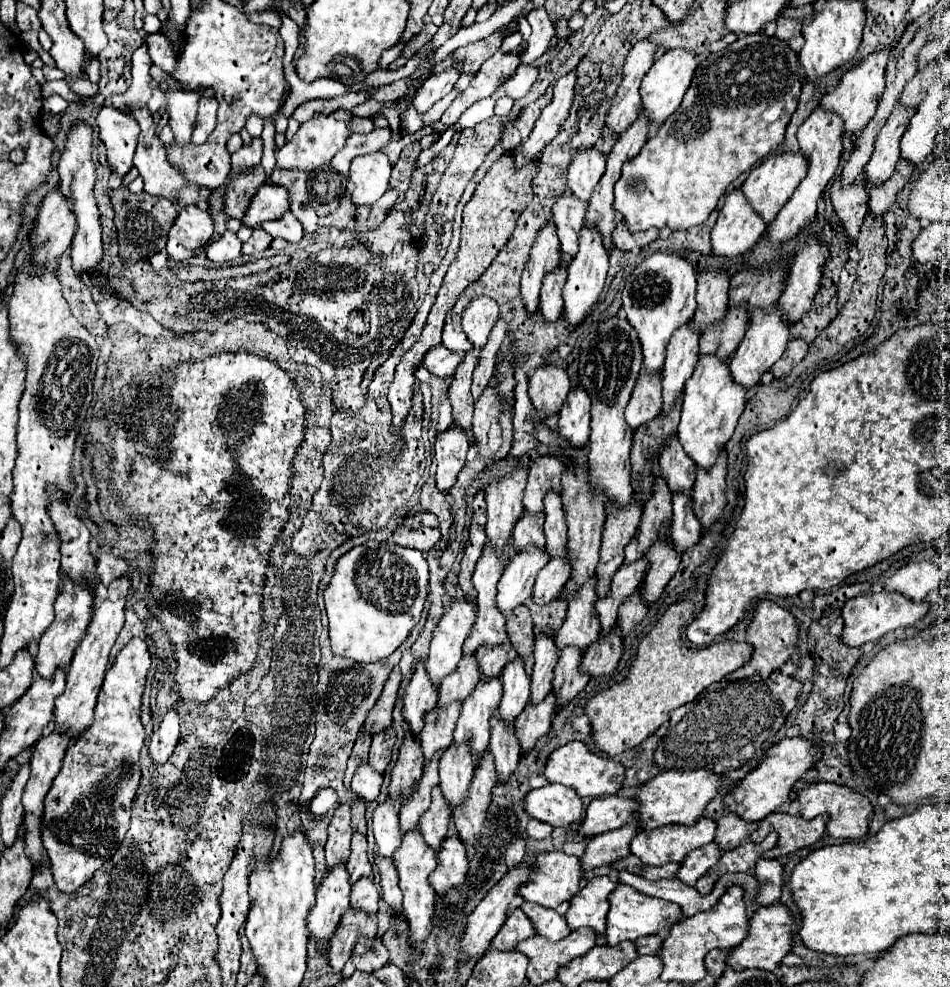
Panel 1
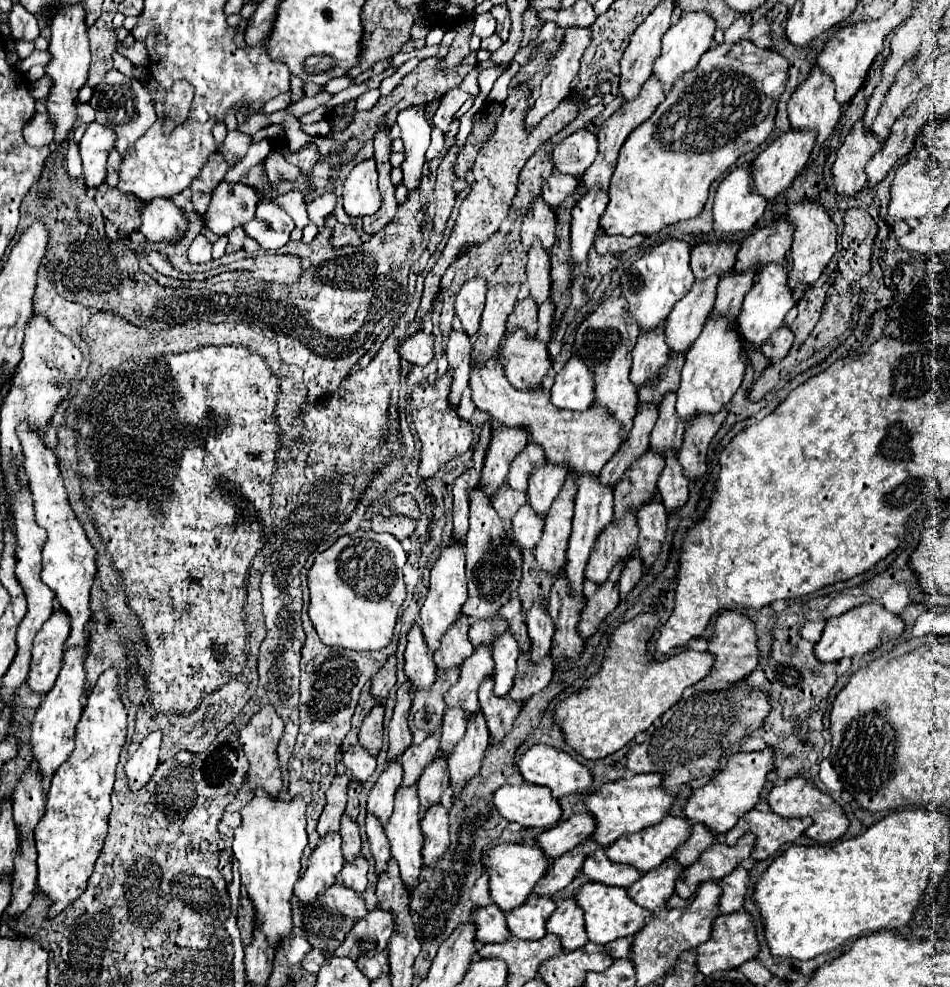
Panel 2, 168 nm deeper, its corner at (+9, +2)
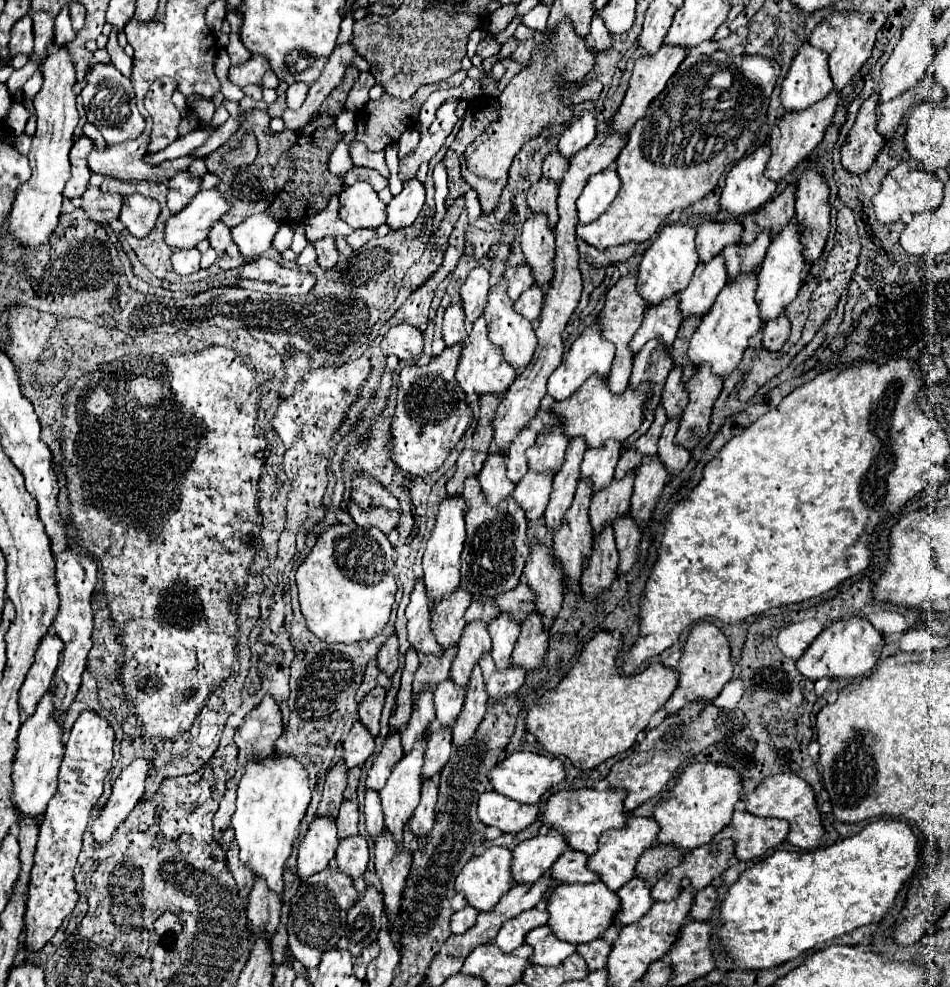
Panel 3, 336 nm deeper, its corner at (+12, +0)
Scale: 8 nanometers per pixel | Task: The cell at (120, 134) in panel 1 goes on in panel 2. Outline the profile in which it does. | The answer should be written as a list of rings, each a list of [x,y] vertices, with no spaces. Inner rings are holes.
[[[91,123],[79,141],[79,155],[83,161],[83,179],[85,187],[97,187],[101,181],[105,181],[107,175],[107,155],[111,147],[115,145],[115,135],[107,127],[101,127],[99,123]]]

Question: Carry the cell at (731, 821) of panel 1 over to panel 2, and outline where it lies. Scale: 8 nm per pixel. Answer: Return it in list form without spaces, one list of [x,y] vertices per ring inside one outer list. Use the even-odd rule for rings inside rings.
[[[691,825],[691,833],[689,839],[677,847],[677,851],[671,855],[673,859],[677,859],[681,863],[681,867],[689,867],[707,847],[711,847],[715,841],[715,835],[705,829],[703,825]]]

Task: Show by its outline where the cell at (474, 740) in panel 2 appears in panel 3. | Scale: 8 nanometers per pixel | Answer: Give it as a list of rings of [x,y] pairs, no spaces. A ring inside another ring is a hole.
[[[476,665],[472,671],[470,685],[466,687],[466,701],[464,701],[462,713],[458,715],[458,721],[452,729],[452,745],[454,747],[462,747],[464,743],[468,743],[474,737],[482,717],[486,715],[486,709],[488,709],[488,697],[484,691],[480,667]]]

